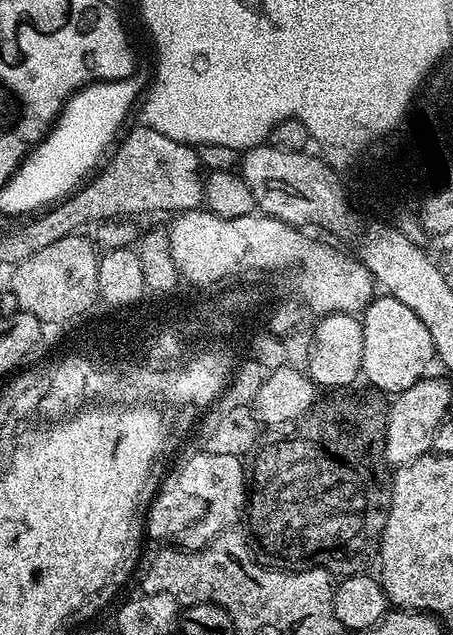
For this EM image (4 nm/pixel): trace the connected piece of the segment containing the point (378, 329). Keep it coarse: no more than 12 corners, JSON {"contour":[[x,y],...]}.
{"contour":[[403,302],[363,313],[361,370],[403,393],[434,363],[433,339]]}

